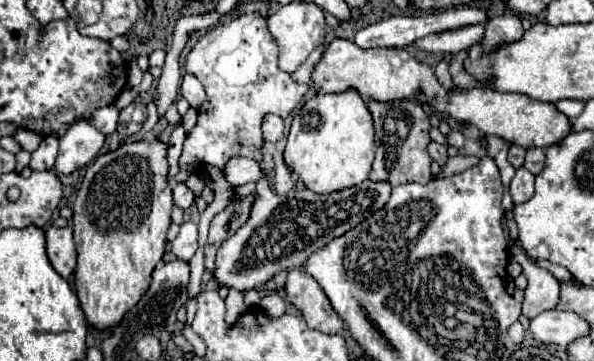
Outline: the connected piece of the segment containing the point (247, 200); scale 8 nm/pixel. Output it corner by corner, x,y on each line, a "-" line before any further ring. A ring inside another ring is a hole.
236,191
230,197
230,203
226,205
224,211
220,211
212,223
210,223
210,235
208,235
208,245
204,249
206,253
206,271
214,273
214,259
218,253
218,247
230,239
250,217
250,209
254,205
254,201
258,199
256,193
250,193
246,197
238,195

